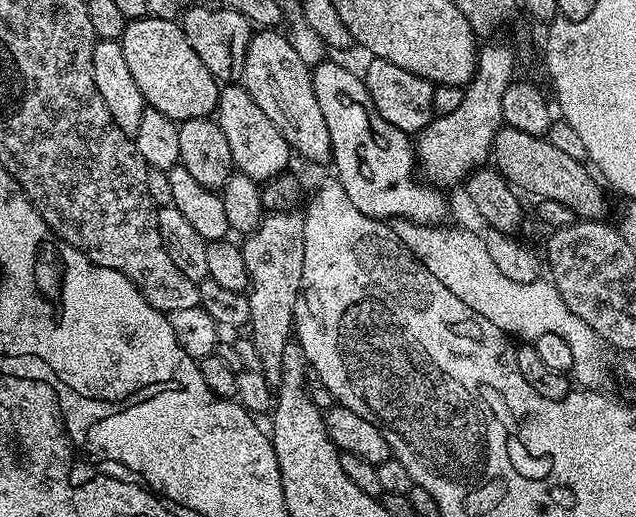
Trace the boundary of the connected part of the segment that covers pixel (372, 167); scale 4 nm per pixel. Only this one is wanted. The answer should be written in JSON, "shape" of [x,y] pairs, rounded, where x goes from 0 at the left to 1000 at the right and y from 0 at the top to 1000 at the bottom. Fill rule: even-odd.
{"shape":[[[513,116],[491,130],[492,137],[492,168],[495,170],[495,186],[502,193],[502,205],[508,209],[508,228],[514,232],[516,253],[520,255],[520,275],[524,279],[522,319],[530,319],[528,350],[539,356],[539,364],[549,379],[552,391],[577,418],[596,422],[601,426],[635,426],[638,429],[657,429],[662,437],[678,437],[693,433],[701,427],[700,420],[706,414],[706,398],[700,393],[700,383],[692,366],[682,364],[673,350],[660,352],[659,346],[649,344],[649,321],[653,329],[653,275],[645,261],[634,257],[627,248],[621,248],[621,240],[608,240],[608,232],[602,232],[602,224],[593,213],[593,201],[586,193],[585,182],[574,166],[574,153],[566,141],[561,143],[555,135],[547,135],[542,128],[535,128],[530,120]]]}

